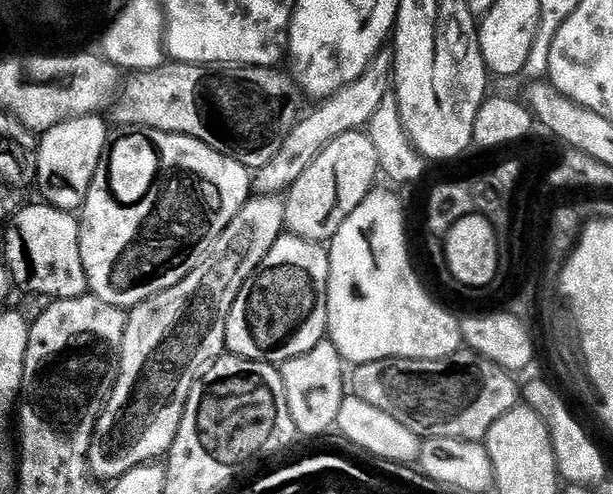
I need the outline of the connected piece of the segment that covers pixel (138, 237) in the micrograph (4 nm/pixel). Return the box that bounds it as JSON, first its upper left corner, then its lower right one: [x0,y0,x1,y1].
[78,128,253,311]

